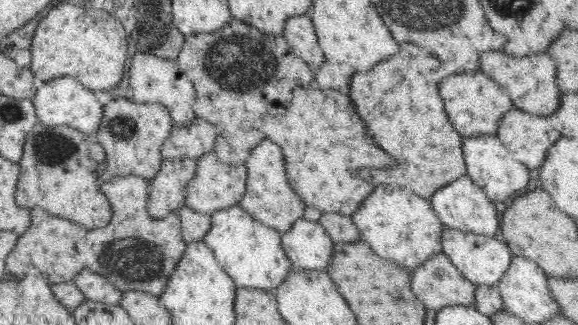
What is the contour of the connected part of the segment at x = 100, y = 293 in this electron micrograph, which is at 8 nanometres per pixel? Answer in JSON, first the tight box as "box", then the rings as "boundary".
{"box":[74,270,122,306],"boundary":[[[80,270],[74,278],[74,285],[84,294],[86,300],[104,302],[118,306],[122,300],[122,291],[112,285],[104,276],[96,274],[91,270]]]}

